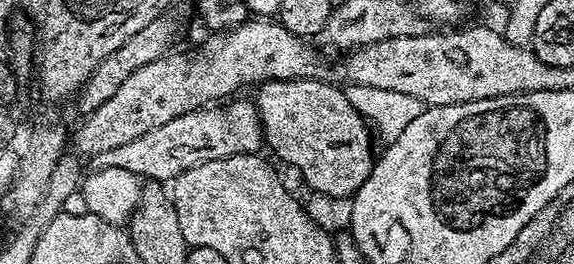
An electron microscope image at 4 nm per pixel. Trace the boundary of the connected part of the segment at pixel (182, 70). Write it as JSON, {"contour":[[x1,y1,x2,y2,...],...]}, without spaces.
{"contour":[[246,20,225,32,211,33,209,37,194,55,170,52,154,63,145,64,132,72,110,100,81,119,82,127,72,134,73,149,82,156,97,156,112,148,120,148,120,144,128,144,136,140,136,136,144,136,144,132,152,132,152,128,160,128,160,124,168,124,168,120,176,116,184,116,193,110,209,107,215,100,226,100,237,95,234,93,241,86,253,87,255,84,273,81,289,82,292,78,322,80,327,77,325,62,310,44,288,32,288,28,284,28,277,20]]}

